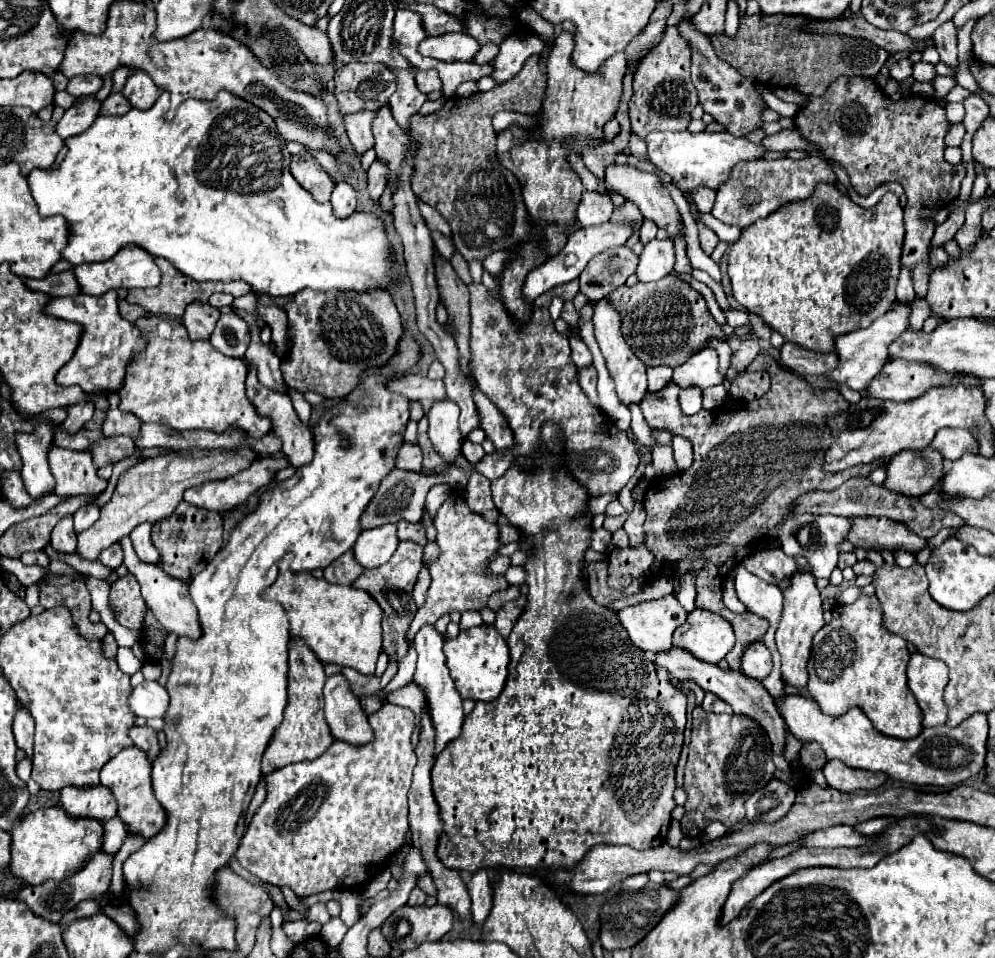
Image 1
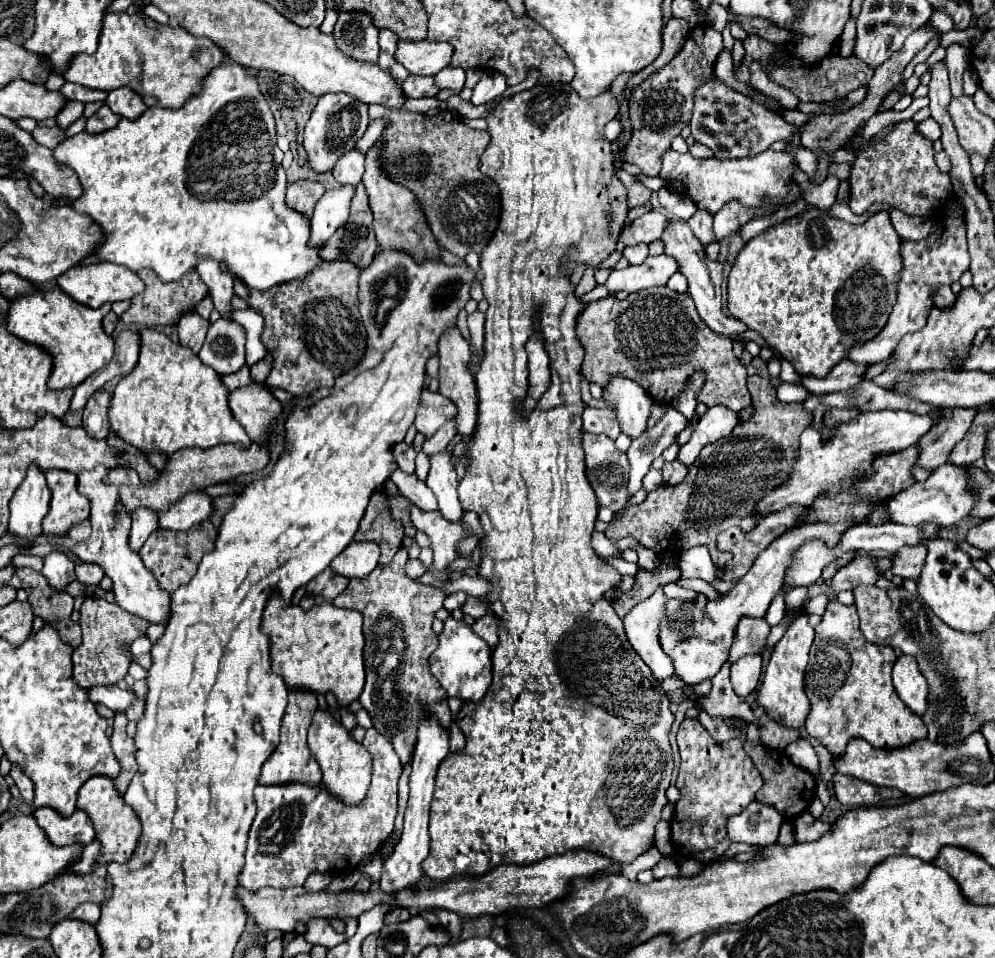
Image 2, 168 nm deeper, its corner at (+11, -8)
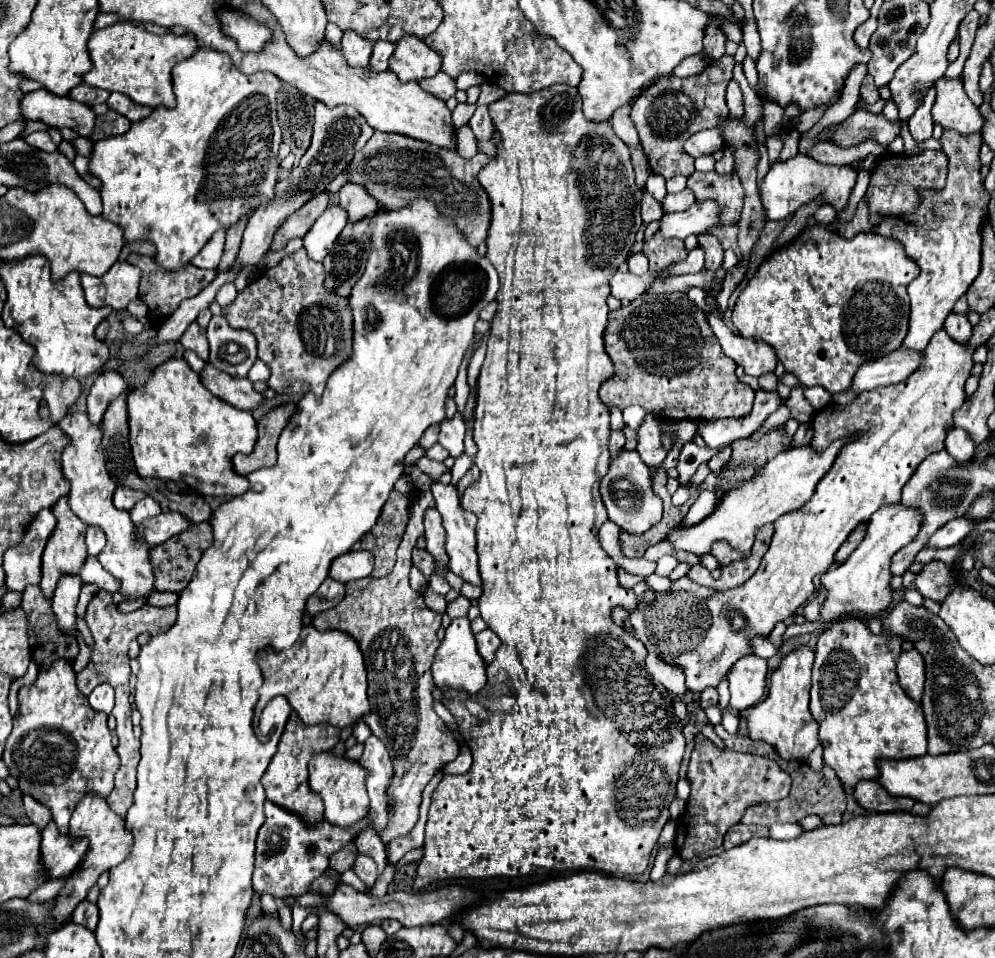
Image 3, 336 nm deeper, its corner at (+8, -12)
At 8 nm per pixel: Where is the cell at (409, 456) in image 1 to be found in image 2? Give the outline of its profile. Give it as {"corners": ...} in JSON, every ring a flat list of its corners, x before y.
{"corners":[[397,468,391,474,391,480,401,490,401,494,405,494,417,508,425,512,437,510,437,498,433,496,433,490,425,482,421,482,415,474,407,474,401,468]]}

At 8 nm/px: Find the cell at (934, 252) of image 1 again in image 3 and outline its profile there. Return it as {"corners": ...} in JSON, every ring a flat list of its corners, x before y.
{"corners":[[950,314,946,318,944,330,948,332,948,336,952,336,952,340,956,340,958,344,968,344,968,340,972,338,972,324,968,322,968,318,964,314]]}

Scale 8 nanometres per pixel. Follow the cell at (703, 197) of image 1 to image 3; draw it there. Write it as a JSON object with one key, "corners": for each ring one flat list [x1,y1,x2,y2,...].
{"corners":[[700,234,698,242,700,242,700,248,704,248,704,252,706,252,706,270,716,272,718,268,722,268,724,248,718,242,718,238,712,234]]}

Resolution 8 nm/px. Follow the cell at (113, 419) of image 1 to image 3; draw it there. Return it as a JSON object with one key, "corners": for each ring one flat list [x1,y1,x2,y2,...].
{"corners":[[106,368,98,374,88,394,88,416,94,424,102,422,102,414,106,412,112,398,120,396,128,388,122,374,114,368]]}

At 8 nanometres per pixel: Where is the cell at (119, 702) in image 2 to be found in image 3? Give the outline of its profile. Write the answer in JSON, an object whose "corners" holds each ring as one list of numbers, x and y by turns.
{"corners":[[100,684,100,686,96,686,96,690,92,690,88,700,94,710,110,714,114,708,114,690,110,684]]}

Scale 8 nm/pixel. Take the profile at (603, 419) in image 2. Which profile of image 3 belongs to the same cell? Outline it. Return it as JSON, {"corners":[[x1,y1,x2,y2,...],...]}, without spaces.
{"corners":[[612,430,612,436,610,436,610,454,612,454,612,458,620,456,620,452,624,450,624,444,626,444,624,434,622,434,622,432]]}

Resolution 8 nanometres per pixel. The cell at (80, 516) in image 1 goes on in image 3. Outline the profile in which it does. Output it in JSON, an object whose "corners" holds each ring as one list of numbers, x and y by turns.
{"corners":[[88,526,86,531,86,546,88,554,90,554,90,556,98,556,100,550,104,548,104,544,106,544,106,538,104,538,102,528]]}

